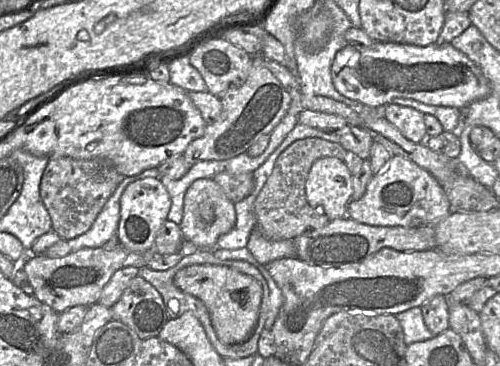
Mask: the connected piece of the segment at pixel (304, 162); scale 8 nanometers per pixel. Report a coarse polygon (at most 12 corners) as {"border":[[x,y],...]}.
{"border":[[296,140],[255,200],[256,228],[280,241],[330,220],[308,203],[317,159],[344,161],[340,143]]}

